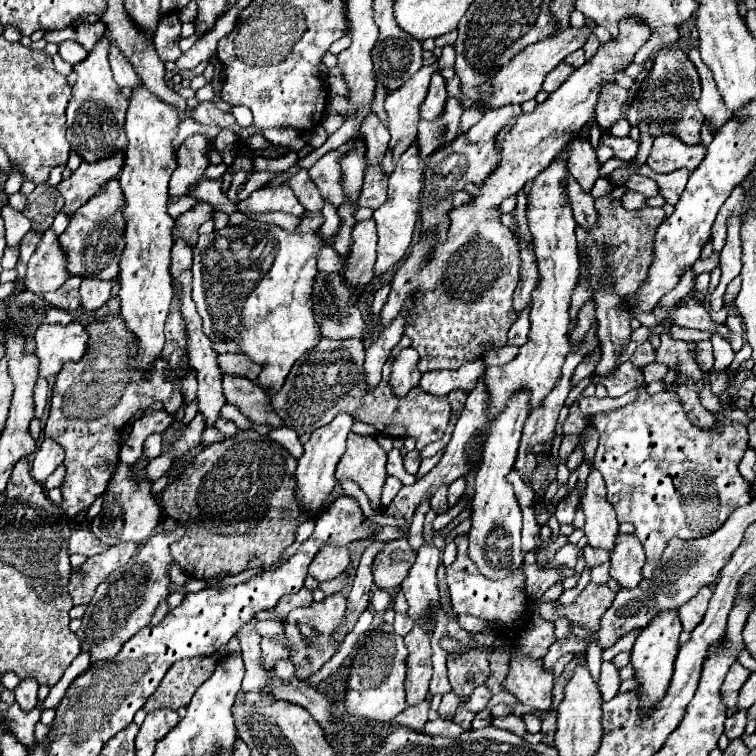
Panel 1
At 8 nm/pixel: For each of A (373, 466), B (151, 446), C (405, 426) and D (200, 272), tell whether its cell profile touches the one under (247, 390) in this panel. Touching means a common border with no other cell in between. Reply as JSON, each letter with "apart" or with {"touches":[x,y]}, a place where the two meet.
{"A":"apart","B":"apart","C":{"touches":[276,411]},"D":{"touches":[264,389]}}

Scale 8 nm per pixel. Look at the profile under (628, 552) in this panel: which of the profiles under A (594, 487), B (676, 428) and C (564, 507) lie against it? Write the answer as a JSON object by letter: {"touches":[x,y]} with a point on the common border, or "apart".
{"A":{"touches":[614,541]},"B":{"touches":[644,554]},"C":"apart"}

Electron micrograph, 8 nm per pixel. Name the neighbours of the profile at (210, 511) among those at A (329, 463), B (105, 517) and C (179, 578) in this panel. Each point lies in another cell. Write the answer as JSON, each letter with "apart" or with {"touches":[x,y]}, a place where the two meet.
{"A":{"touches":[293,488]},"B":{"touches":[160,507]},"C":{"touches":[182,569]}}

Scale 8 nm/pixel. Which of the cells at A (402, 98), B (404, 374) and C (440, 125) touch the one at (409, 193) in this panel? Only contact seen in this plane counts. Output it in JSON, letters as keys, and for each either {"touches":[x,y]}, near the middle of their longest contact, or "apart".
{"A":{"touches":[405,151]},"B":"apart","C":{"touches":[418,150]}}

